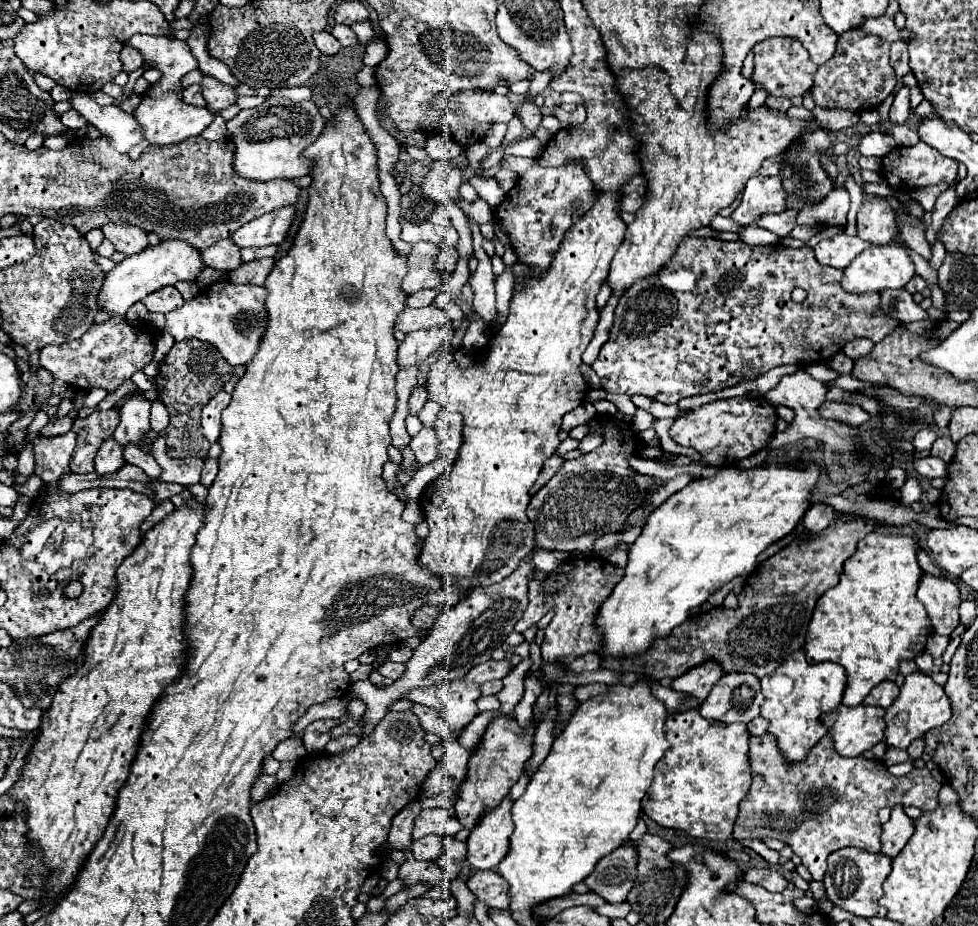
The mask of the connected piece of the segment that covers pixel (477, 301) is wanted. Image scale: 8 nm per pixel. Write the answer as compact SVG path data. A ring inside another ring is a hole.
M468 216L470 230L472 230L472 244L474 244L474 256L478 258L478 270L470 278L470 284L474 288L474 308L476 312L486 320L492 322L496 318L496 296L494 296L494 274L492 274L492 264L490 258L486 256L482 248L482 234L478 224Z

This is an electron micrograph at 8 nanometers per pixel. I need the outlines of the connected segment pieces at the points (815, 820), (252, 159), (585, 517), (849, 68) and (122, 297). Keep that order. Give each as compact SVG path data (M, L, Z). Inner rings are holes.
M750 736L748 762L752 784L740 802L734 838L778 838L792 848L810 870L812 880L822 880L826 858L840 848L854 846L866 852L880 852L880 808L916 806L934 810L938 806L940 784L928 768L914 768L906 776L892 776L880 760L866 756L842 758L834 750L832 736L824 736L806 756L804 764L782 764L778 748L770 736ZM802 816L802 820L798 820Z
M266 98L252 110L242 110L228 122L228 134L236 144L234 168L248 180L276 180L276 178L300 178L310 174L310 160L302 158L302 152L316 142L324 132L326 118L320 116L318 106L312 100L294 102L288 98Z
M628 424L604 430L604 444L596 450L564 462L556 476L542 486L528 504L528 518L536 528L536 548L592 554L594 540L628 528L628 518L648 506L644 494L652 486L648 476L634 472L626 456L638 454L642 444L630 432Z
M862 30L846 32L846 36L840 36L836 54L816 72L812 86L812 96L816 106L844 108L852 112L864 112L876 108L892 92L892 84L896 84L888 56L890 56L890 42L878 36L866 34Z
M160 240L156 246L148 246L142 252L128 256L122 260L112 272L106 274L104 288L100 292L100 306L102 310L112 310L116 316L124 316L126 310L142 300L144 296L164 288L164 286L174 286L180 280L194 282L198 280L198 274L206 268L202 254L198 248L188 244L186 240Z

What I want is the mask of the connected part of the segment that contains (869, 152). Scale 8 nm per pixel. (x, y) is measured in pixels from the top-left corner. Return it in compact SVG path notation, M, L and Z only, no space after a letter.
M870 132L866 136L860 136L858 150L862 156L886 156L890 150L894 150L894 138L888 132Z

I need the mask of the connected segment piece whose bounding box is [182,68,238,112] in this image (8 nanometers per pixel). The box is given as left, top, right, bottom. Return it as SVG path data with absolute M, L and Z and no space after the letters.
M200 68L188 72L184 78L182 78L182 84L184 86L190 86L190 84L198 84L202 86L202 94L204 94L204 100L208 100L208 108L212 112L218 112L230 104L236 102L238 94L232 86L228 84L222 84L220 80L216 80L214 76L208 76L204 74Z

